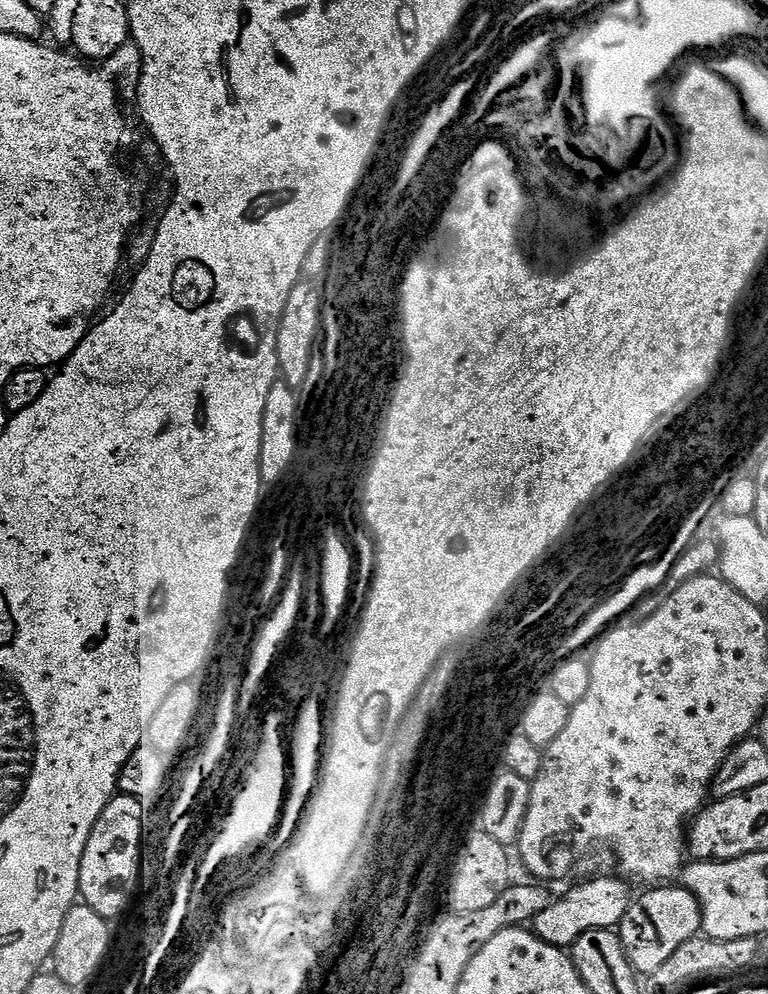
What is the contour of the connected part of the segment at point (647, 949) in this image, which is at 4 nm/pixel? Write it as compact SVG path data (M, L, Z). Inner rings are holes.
M652 886L633 899L626 910L622 922L618 925L618 935L626 958L637 974L650 974L682 946L682 942L697 939L701 931L701 906L698 898L681 886ZM674 887L674 888L672 888Z

